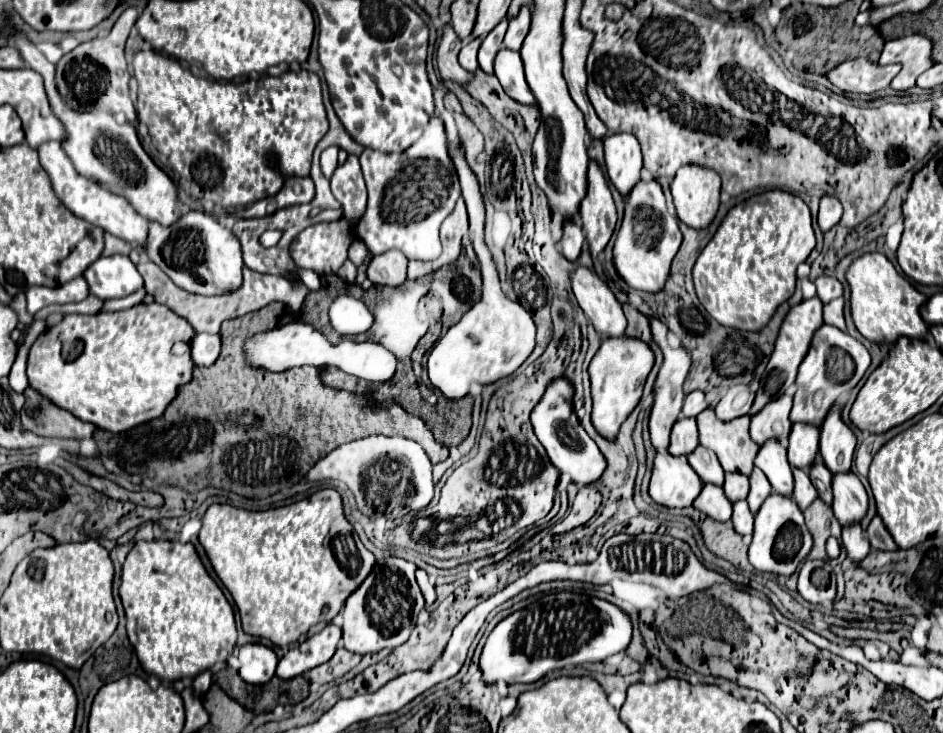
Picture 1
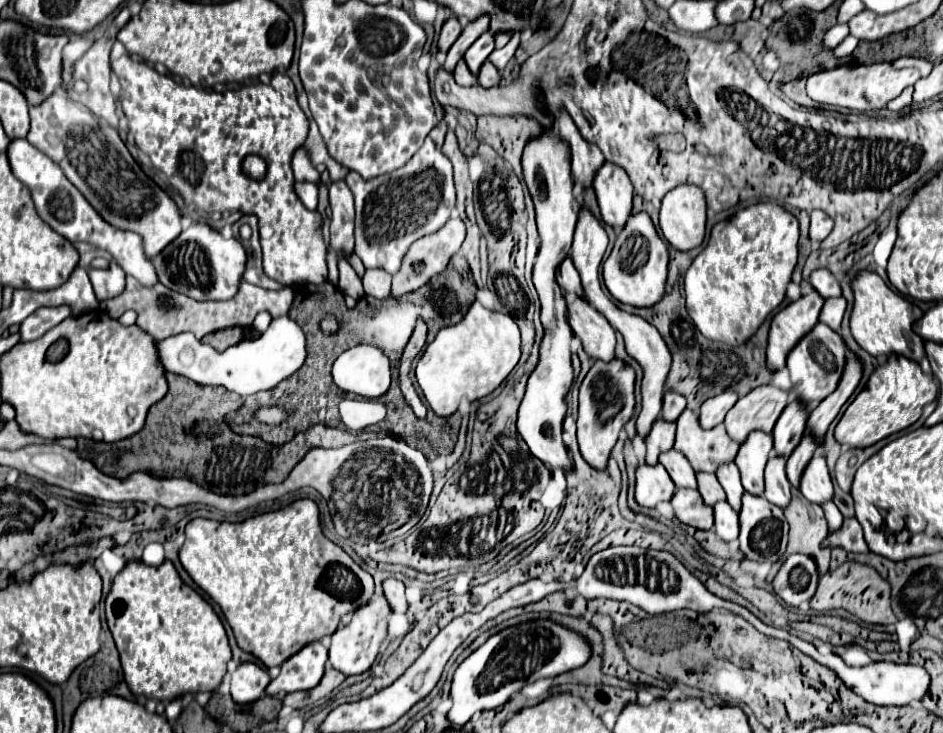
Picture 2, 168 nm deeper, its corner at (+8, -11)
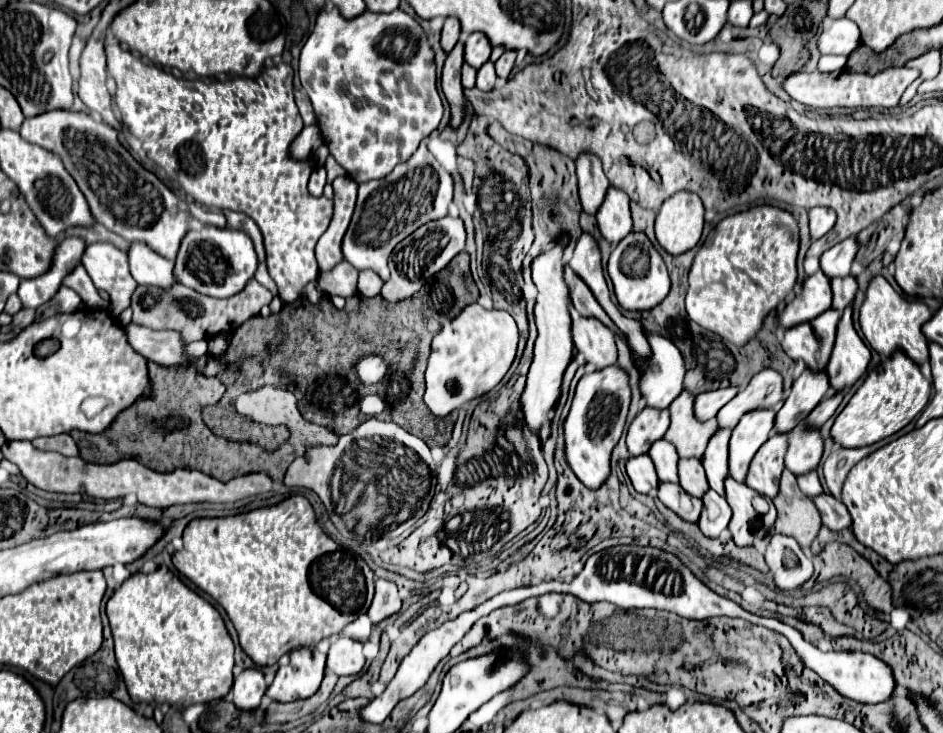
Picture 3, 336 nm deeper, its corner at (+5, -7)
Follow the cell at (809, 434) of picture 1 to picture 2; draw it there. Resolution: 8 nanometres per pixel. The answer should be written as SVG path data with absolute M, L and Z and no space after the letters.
M792 401L778 419L774 427L774 455L778 457L790 457L790 453L798 447L798 441L802 439L802 433L806 431L806 409L798 405L798 401Z

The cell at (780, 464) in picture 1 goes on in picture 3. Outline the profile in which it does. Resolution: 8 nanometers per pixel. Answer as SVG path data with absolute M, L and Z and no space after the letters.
M753 409L741 417L731 433L729 441L729 475L735 481L743 481L749 469L749 461L757 449L769 439L775 423L773 409Z

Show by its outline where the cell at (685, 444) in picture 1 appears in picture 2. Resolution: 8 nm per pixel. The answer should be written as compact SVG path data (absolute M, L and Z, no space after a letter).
M658 419L654 423L654 429L650 431L650 437L646 437L646 463L648 465L658 465L658 457L670 449L674 449L676 441L676 423L668 423Z

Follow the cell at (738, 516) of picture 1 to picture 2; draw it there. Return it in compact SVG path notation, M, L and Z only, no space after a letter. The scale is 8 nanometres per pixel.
M726 501L714 505L714 527L716 527L716 535L722 541L736 541L740 535L738 513L734 513L734 509L730 509Z

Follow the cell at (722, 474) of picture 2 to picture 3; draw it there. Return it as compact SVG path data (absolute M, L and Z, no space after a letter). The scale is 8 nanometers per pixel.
M719 427L709 443L707 443L707 449L703 453L703 469L705 469L705 475L707 475L707 481L709 481L709 487L717 493L723 495L723 481L727 477L727 445L729 445L729 433L731 429L727 427Z

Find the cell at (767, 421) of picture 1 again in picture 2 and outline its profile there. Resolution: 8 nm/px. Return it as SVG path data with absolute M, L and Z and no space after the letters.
M764 385L748 395L740 397L738 403L726 415L726 431L736 441L742 443L752 431L772 433L778 417L788 405L788 393L774 387Z

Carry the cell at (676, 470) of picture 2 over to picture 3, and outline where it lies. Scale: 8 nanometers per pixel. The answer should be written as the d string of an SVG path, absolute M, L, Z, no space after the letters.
M665 439L655 441L647 453L655 465L659 481L677 483L677 451Z

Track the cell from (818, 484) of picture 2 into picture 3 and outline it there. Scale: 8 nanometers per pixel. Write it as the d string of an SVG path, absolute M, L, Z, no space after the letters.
M805 421L789 431L789 445L785 453L785 467L793 473L807 473L819 465L823 453L823 439L819 427L807 427Z

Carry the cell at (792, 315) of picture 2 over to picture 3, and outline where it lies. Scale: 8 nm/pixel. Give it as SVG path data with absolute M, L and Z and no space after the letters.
M819 269L815 275L805 279L801 293L795 295L795 299L781 311L779 323L783 327L791 327L803 321L811 321L831 307L831 297L829 277L825 277L825 273Z

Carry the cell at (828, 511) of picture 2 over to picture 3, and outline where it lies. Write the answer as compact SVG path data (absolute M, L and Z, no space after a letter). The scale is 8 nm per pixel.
M809 471L805 475L797 475L797 485L807 497L815 497L815 495L823 493L823 487L821 487L819 477L817 477L815 471Z

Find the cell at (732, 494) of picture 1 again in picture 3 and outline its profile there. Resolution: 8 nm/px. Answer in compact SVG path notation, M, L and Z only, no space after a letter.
M679 459L677 463L679 469L679 485L693 497L701 497L705 489L709 489L705 481L705 471L701 469L699 459Z

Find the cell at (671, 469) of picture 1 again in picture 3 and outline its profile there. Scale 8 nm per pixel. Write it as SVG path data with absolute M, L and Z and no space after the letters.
M647 455L629 457L625 463L625 471L631 479L631 485L639 493L649 493L649 491L657 489L657 485L659 485L657 473L653 473L653 461L649 461Z

